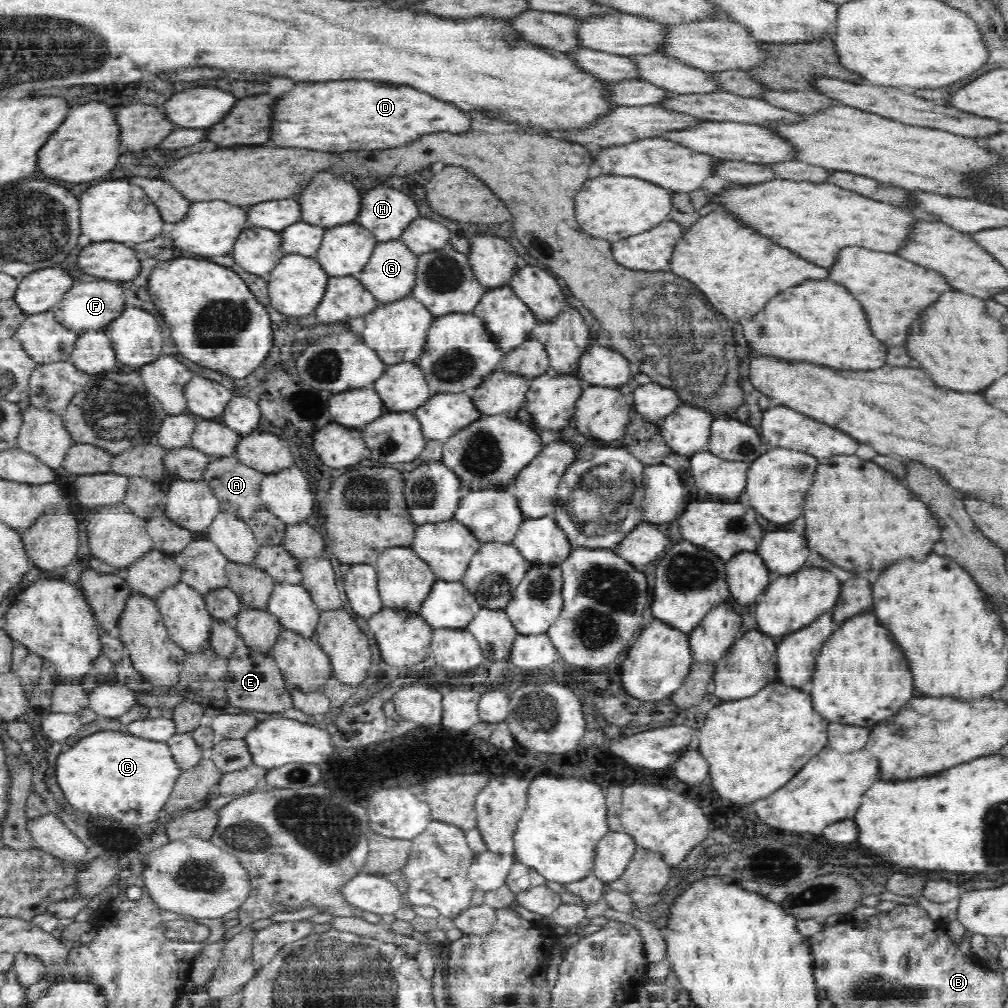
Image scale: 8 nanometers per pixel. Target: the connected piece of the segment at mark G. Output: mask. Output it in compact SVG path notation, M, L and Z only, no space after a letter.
M402 238L377 241L368 262L356 276L380 303L392 302L393 299L410 294L414 286L416 258L417 254L408 248Z

